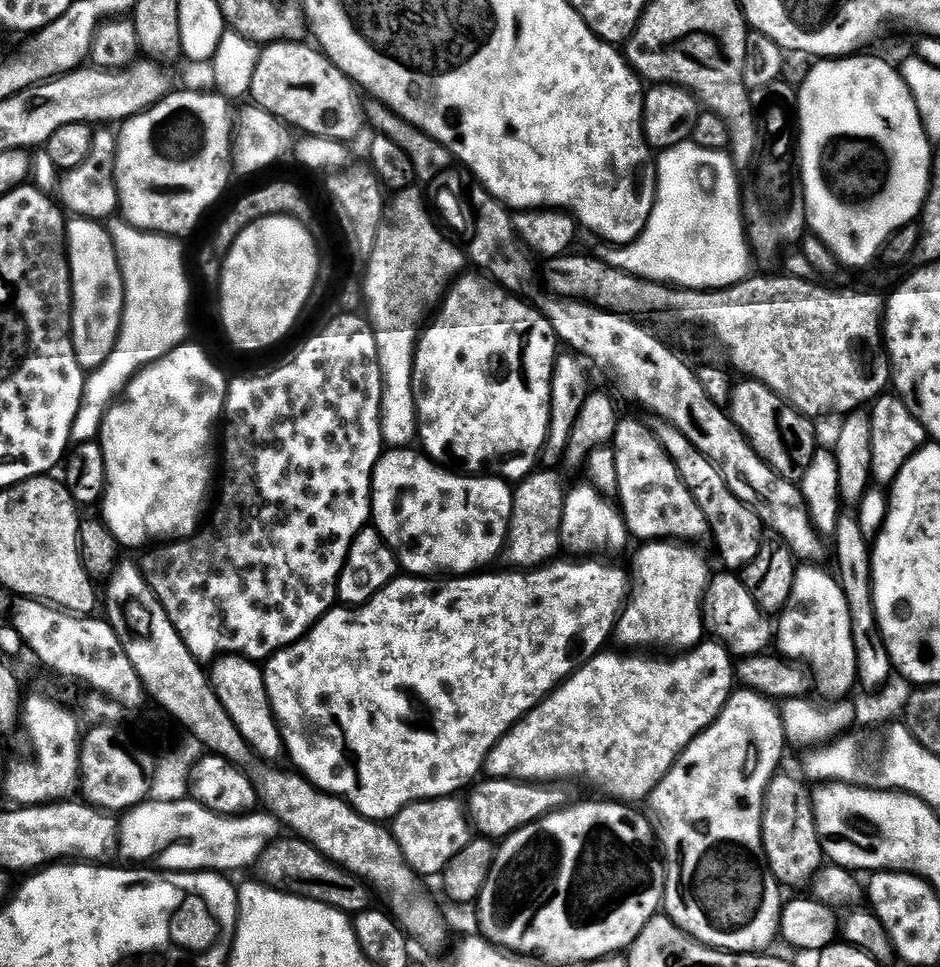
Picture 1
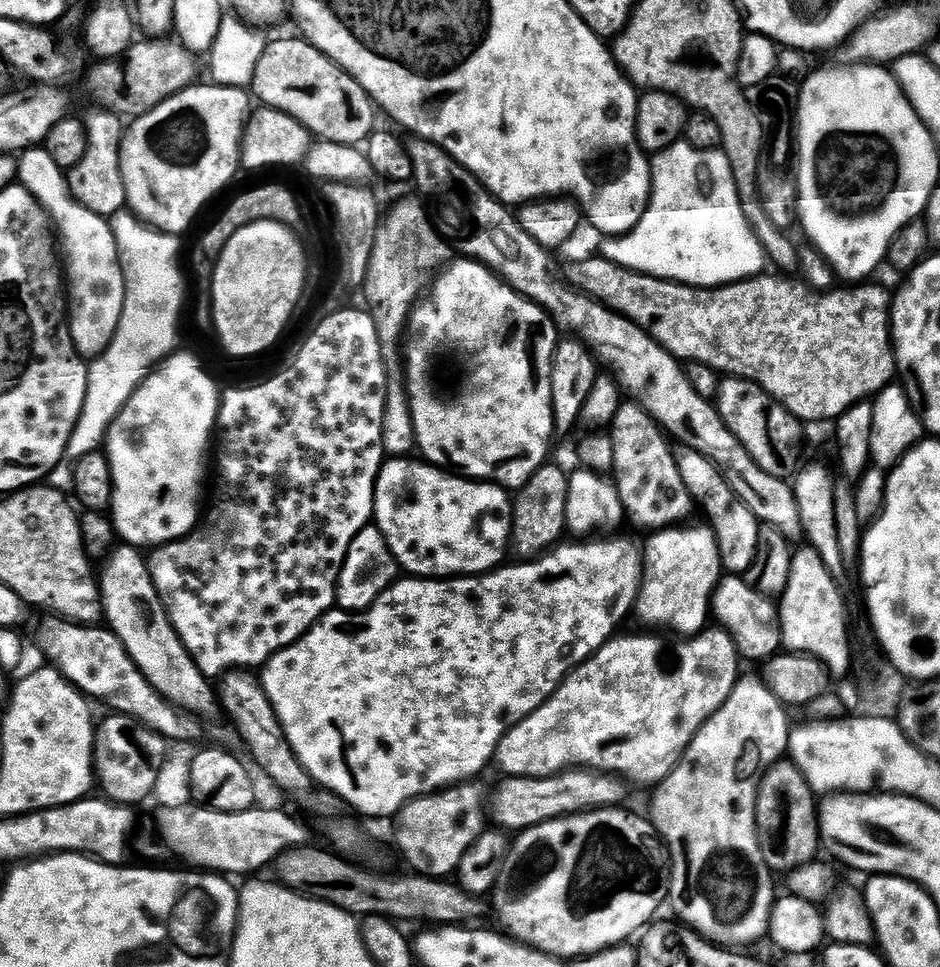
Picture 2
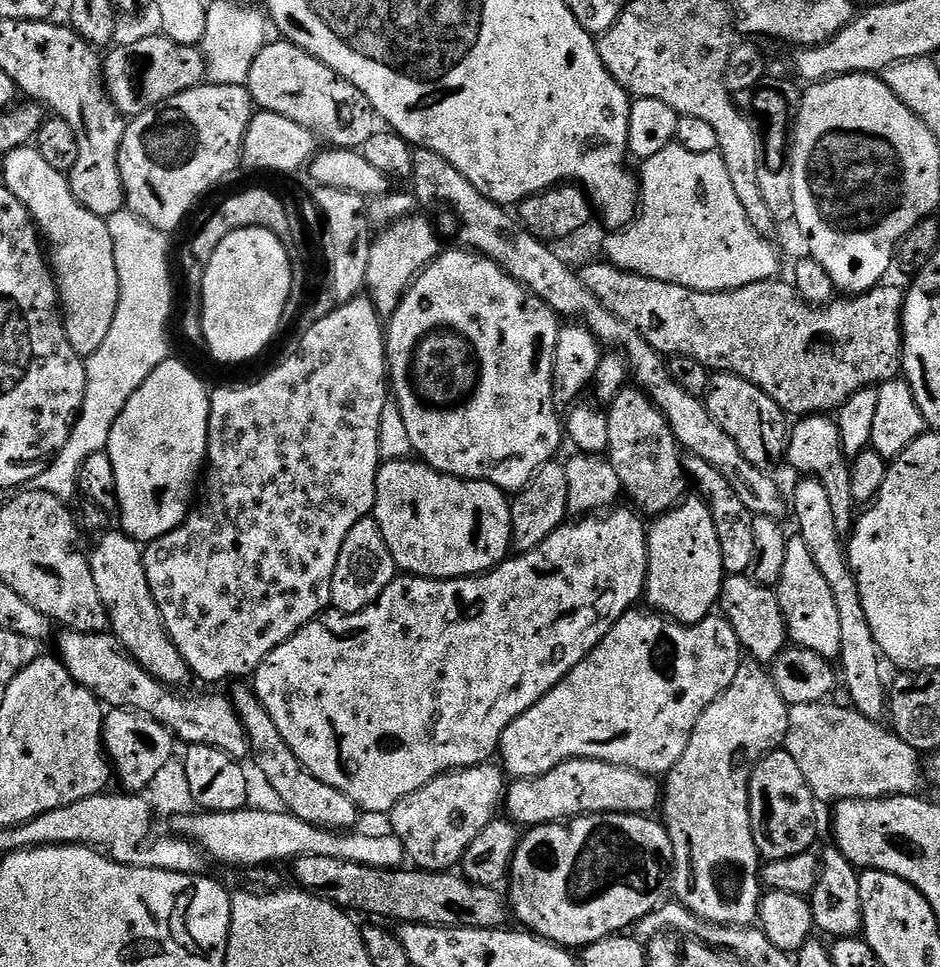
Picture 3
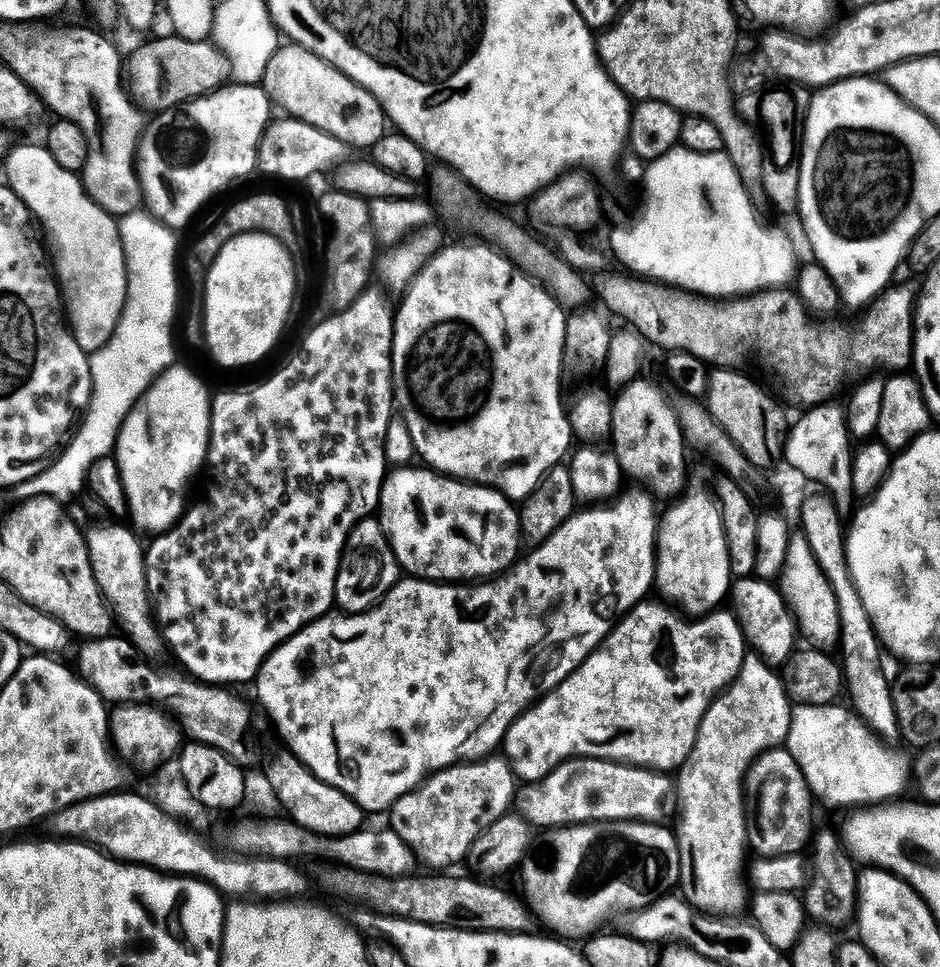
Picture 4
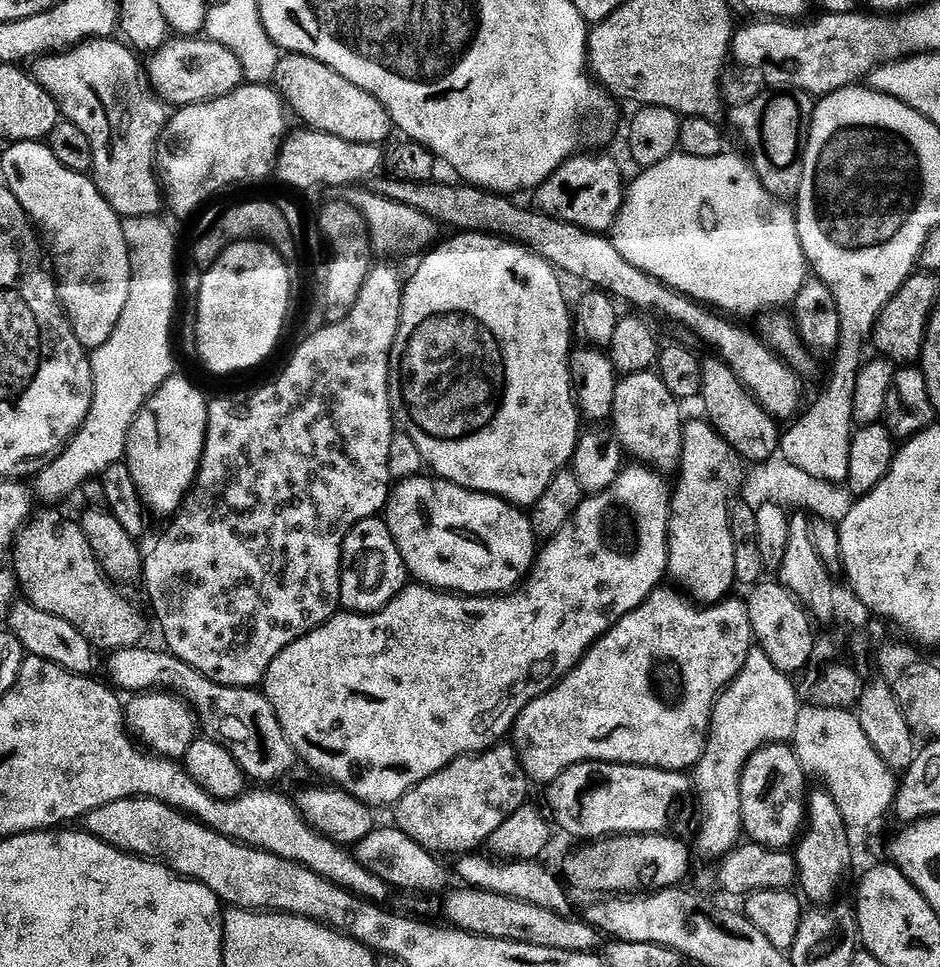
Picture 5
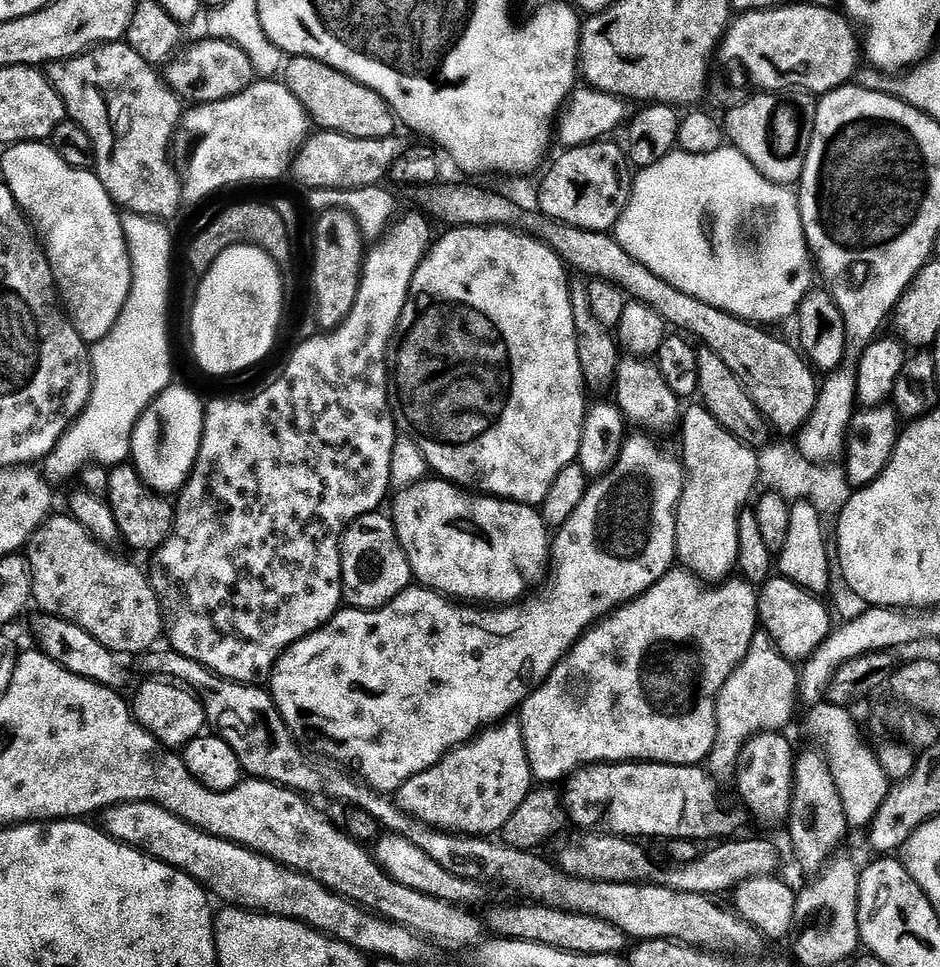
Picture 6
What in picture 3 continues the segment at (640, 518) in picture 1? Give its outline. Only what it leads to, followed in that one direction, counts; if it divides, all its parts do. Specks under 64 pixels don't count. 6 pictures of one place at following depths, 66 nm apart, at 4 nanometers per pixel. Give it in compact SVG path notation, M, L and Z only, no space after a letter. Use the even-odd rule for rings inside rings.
M625 386L607 409L608 451L620 476L623 491L629 492L648 512L667 514L680 507L685 499L682 449L668 425L668 418L647 392L636 386Z

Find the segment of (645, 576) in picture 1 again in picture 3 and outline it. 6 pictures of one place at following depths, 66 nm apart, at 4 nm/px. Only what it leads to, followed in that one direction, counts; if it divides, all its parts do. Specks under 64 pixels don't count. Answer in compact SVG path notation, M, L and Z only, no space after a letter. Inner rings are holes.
M685 499L648 532L647 607L685 626L708 619L726 579L716 522L703 499L695 499Z

